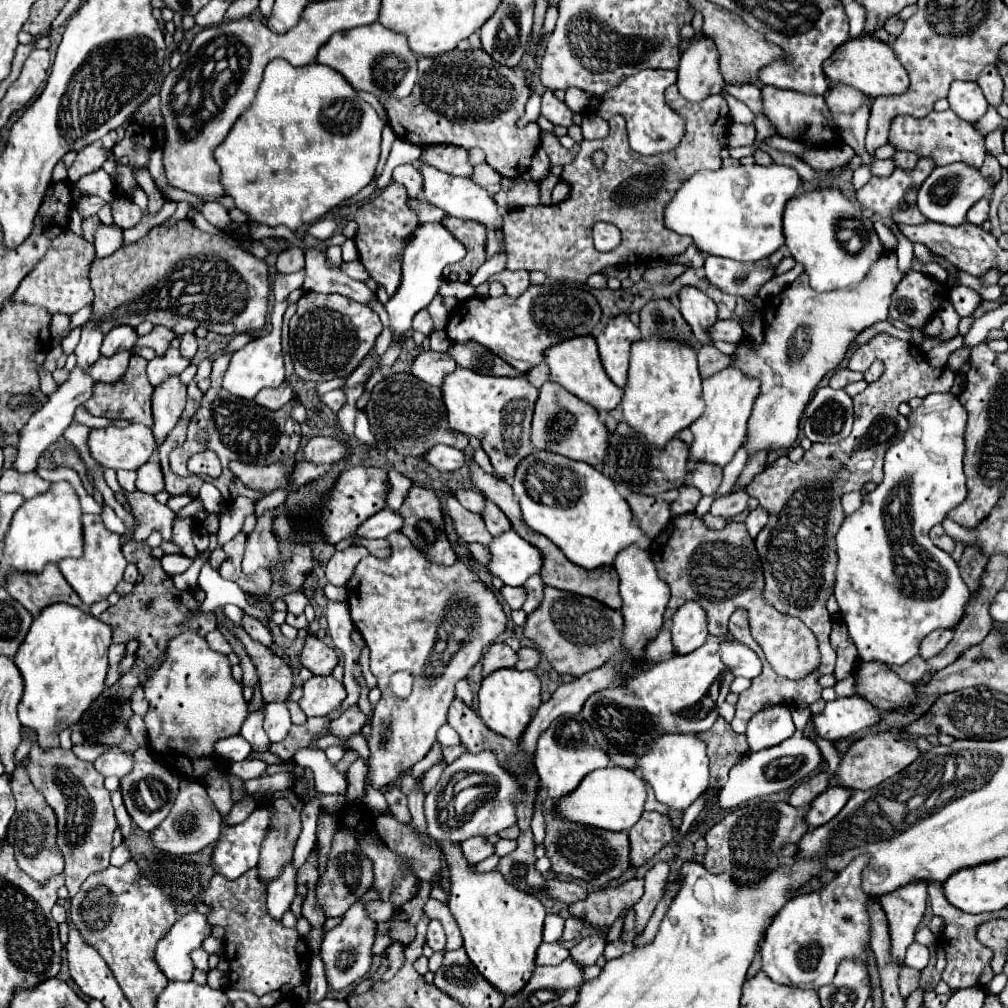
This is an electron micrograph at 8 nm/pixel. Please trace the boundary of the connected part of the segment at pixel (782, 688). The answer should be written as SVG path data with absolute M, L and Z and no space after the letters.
M879 332L869 338L857 348L853 356L873 356L875 360L881 360L885 364L883 376L853 398L853 432L837 444L813 444L811 450L807 450L799 462L791 462L787 456L779 456L777 460L767 464L767 468L759 476L755 476L745 488L747 494L751 498L757 498L759 506L769 514L765 528L755 538L765 576L763 598L779 612L797 616L807 624L807 628L815 634L819 642L823 664L817 672L809 674L801 682L777 676L777 672L773 672L773 668L767 664L761 646L753 640L749 632L747 612L735 610L729 620L729 634L735 640L747 644L763 660L763 672L753 680L749 690L739 694L739 702L735 705L736 712L730 725L738 734L745 733L751 717L763 708L763 702L767 700L787 706L809 706L821 698L819 678L823 674L833 674L835 668L835 650L829 644L831 616L825 608L825 602L833 594L837 564L835 534L845 518L841 496L845 492L863 490L867 482L883 480L883 456L889 450L889 444L899 442L909 428L907 418L897 412L897 406L915 397L925 398L933 392L949 392L955 382L955 372L951 368L933 368L915 344L895 338L887 332Z

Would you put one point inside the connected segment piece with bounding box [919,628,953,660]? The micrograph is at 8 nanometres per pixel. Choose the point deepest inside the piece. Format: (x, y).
(933, 644)

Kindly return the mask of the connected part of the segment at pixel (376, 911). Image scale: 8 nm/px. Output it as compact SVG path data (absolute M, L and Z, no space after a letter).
M368 901L365 907L370 918L373 918L377 923L387 921L393 916L393 904L389 904L389 902Z

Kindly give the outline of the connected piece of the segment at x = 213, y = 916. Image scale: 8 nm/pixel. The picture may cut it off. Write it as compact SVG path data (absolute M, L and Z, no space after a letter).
M257 868L245 872L245 876L239 876L237 880L225 880L225 876L213 874L201 898L201 902L209 906L209 924L225 928L225 950L231 964L229 986L255 992L255 996L281 990L283 986L295 988L303 984L309 968L305 938L301 938L295 928L285 928L281 922L273 920L267 912L265 898L267 884L261 882Z

